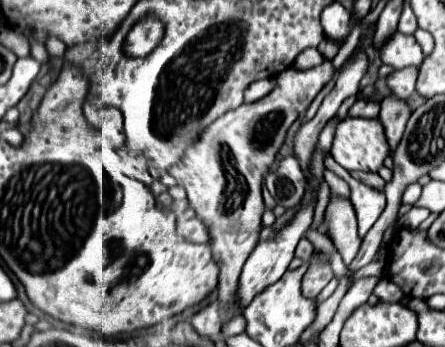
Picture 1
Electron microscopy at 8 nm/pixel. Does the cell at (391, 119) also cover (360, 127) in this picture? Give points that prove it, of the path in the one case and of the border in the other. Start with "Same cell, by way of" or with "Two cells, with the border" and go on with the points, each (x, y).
Two cells, with the border (377, 119), (382, 123), (382, 126), (384, 127), (385, 139), (387, 140), (388, 146), (390, 147), (391, 151)

